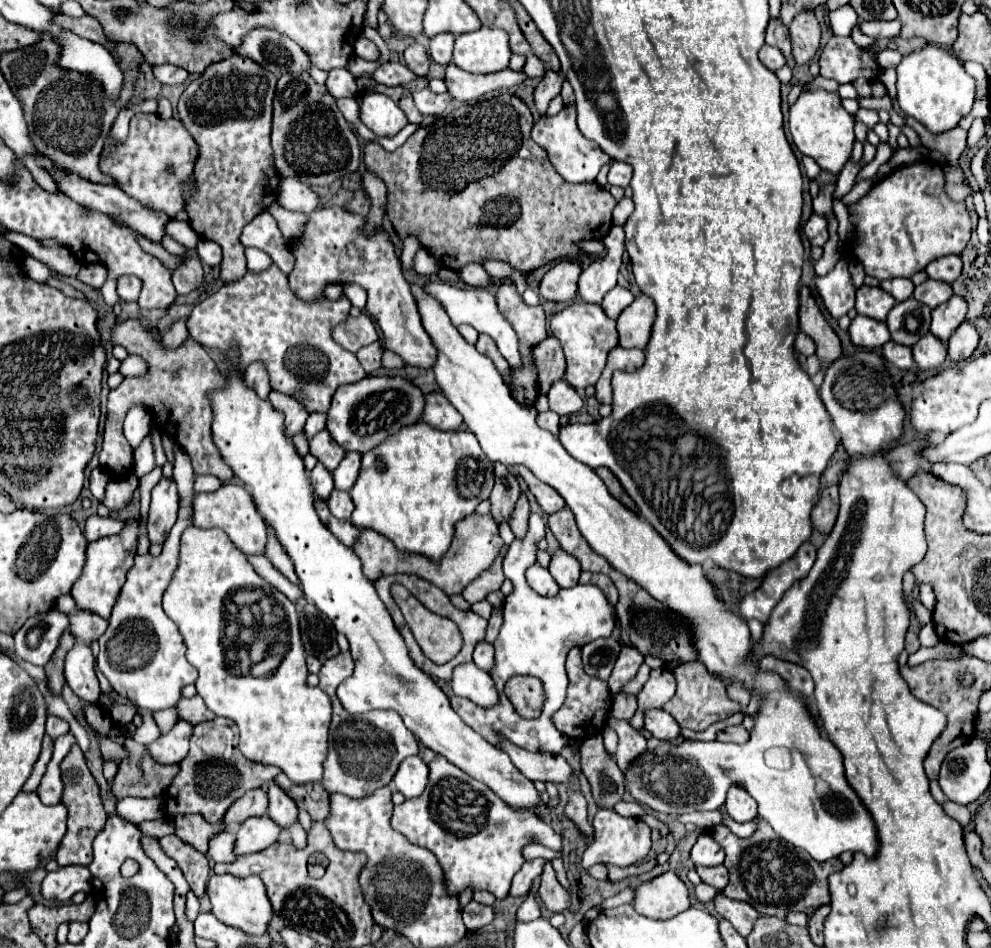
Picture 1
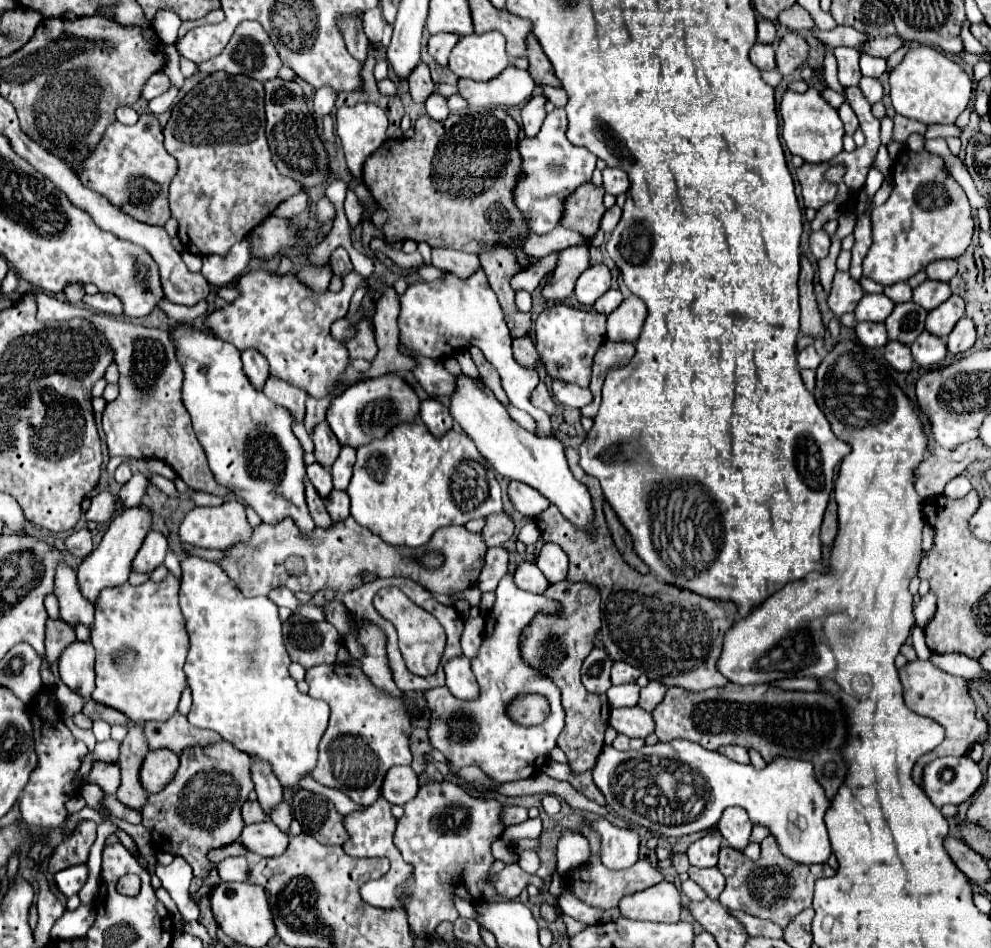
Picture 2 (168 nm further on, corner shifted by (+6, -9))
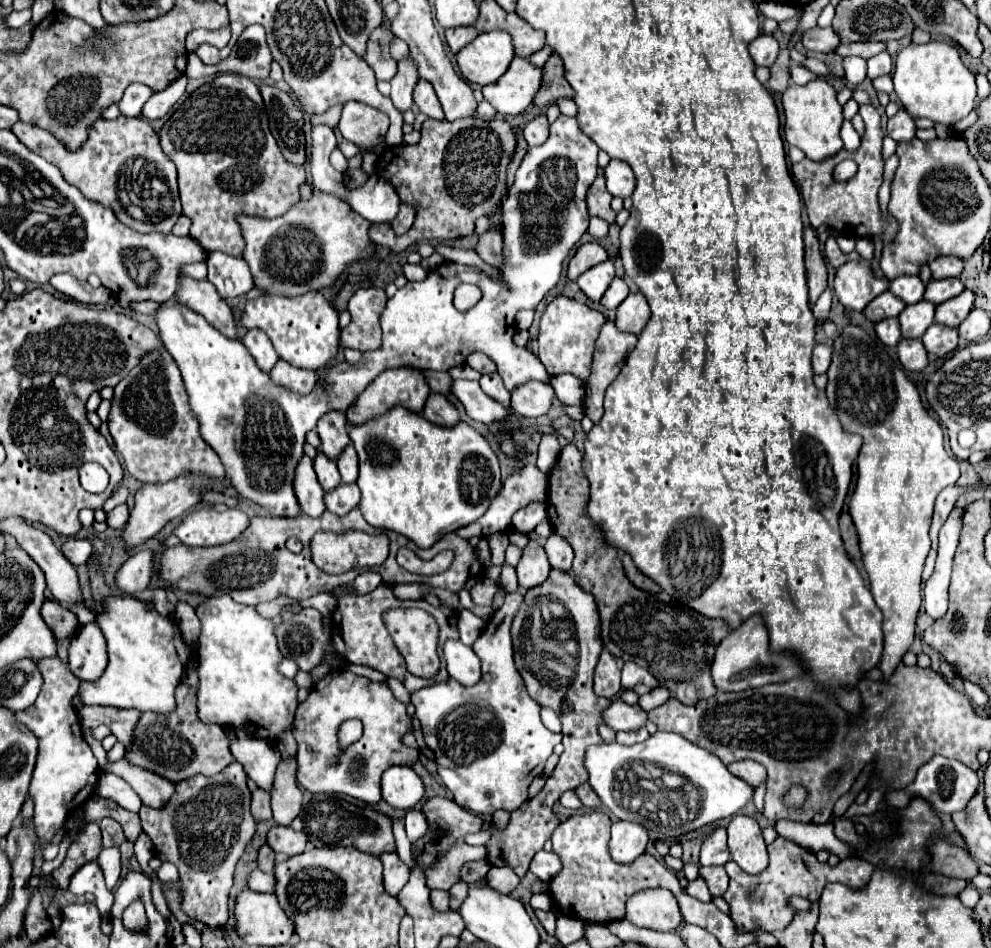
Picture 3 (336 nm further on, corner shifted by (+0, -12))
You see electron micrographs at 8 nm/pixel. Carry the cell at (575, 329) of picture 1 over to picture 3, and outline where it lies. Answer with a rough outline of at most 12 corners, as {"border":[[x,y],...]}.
{"border":[[554,298],[540,320],[538,358],[550,376],[588,380],[606,318]]}

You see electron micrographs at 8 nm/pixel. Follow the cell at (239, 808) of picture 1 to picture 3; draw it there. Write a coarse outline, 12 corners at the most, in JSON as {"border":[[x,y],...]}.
{"border":[[252,794],[252,816],[256,822],[272,820],[270,794]]}

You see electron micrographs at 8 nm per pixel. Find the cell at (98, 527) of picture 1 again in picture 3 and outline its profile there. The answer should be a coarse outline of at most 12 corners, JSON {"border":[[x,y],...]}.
{"border":[[74,538],[62,544],[74,566],[92,556],[92,542]]}

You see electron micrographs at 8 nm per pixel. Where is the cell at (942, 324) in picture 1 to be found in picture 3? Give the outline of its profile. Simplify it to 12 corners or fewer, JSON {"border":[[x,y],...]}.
{"border":[[964,290],[936,306],[936,324],[958,328],[974,308],[974,294]]}

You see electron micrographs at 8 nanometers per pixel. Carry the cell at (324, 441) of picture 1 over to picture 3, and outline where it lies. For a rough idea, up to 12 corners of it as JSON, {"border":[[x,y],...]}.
{"border":[[328,412],[318,420],[320,450],[336,460],[350,444],[346,416]]}

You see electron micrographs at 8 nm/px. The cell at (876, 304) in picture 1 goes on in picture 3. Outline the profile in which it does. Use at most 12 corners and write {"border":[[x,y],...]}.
{"border":[[888,290],[876,296],[864,314],[870,322],[894,318],[904,302]]}

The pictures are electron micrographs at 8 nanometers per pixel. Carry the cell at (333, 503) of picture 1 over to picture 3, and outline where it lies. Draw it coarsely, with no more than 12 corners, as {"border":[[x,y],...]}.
{"border":[[340,484],[324,496],[326,508],[346,516],[360,502],[356,484]]}

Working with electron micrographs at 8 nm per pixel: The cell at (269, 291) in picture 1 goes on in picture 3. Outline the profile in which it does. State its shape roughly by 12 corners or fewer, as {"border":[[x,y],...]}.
{"border":[[316,290],[250,300],[240,322],[316,372],[340,350],[338,312]]}

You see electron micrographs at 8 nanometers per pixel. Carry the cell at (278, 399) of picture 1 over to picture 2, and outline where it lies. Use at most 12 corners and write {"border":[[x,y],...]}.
{"border":[[270,375],[262,391],[288,407],[294,419],[304,417],[308,395]]}

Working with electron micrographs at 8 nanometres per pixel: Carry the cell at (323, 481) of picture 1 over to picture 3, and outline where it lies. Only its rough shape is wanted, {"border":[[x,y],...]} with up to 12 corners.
{"border":[[322,452],[314,458],[320,486],[328,492],[340,484],[336,462]]}

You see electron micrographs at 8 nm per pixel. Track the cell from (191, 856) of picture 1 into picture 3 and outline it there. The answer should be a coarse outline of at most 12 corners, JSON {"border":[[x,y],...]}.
{"border":[[163,862],[155,873],[162,883],[179,878],[177,868]]}

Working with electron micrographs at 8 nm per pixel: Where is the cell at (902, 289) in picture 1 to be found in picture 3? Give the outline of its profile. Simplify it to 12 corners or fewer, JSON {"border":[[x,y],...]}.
{"border":[[900,276],[888,288],[904,304],[922,300],[918,276]]}

